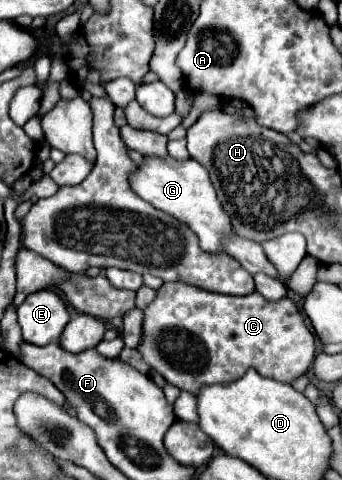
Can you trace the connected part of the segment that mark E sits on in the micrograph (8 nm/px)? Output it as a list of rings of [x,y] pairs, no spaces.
[[[52,290],[34,292],[18,306],[18,324],[22,328],[22,338],[36,346],[58,342],[68,320],[68,306]]]

